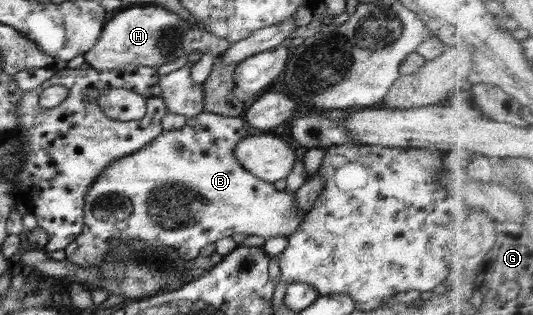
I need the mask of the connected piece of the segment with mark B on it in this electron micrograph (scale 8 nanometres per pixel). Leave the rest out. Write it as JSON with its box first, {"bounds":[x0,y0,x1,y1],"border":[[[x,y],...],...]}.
{"bounds":[64,111,307,267],"border":[[[202,111],[195,117],[188,118],[187,123],[178,130],[163,130],[162,135],[156,137],[154,141],[147,144],[146,147],[140,149],[137,153],[122,157],[119,161],[114,161],[104,169],[104,173],[100,173],[96,178],[96,181],[90,185],[90,189],[86,189],[86,195],[84,195],[84,226],[82,233],[78,234],[78,237],[66,245],[64,248],[66,259],[70,263],[80,265],[80,267],[99,267],[102,265],[102,261],[106,261],[106,257],[110,257],[110,251],[112,251],[112,244],[110,239],[116,239],[116,241],[144,241],[144,243],[152,244],[153,246],[162,245],[162,247],[170,247],[170,249],[176,249],[184,261],[190,261],[198,257],[200,249],[206,247],[208,243],[214,243],[217,239],[222,237],[233,237],[236,233],[242,233],[246,235],[260,235],[266,240],[269,237],[288,237],[290,234],[295,233],[302,224],[303,217],[307,215],[307,211],[302,214],[300,209],[296,209],[296,195],[294,193],[287,192],[285,190],[277,190],[273,183],[270,181],[264,181],[258,179],[253,173],[250,173],[248,169],[238,164],[238,161],[234,158],[233,148],[237,146],[238,141],[241,141],[244,137],[248,137],[252,133],[260,133],[259,131],[250,129],[245,123],[243,117],[225,117],[221,114],[207,113]]]}

